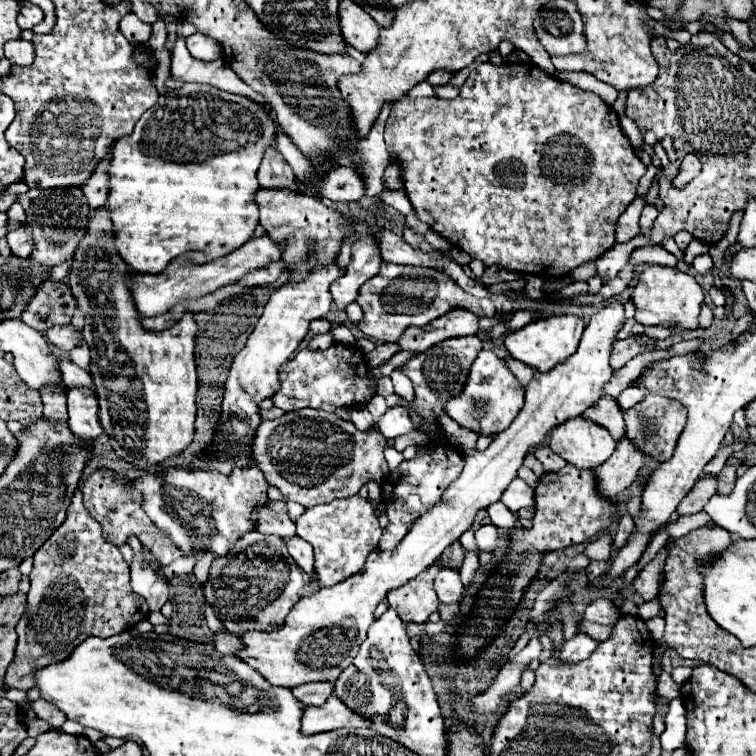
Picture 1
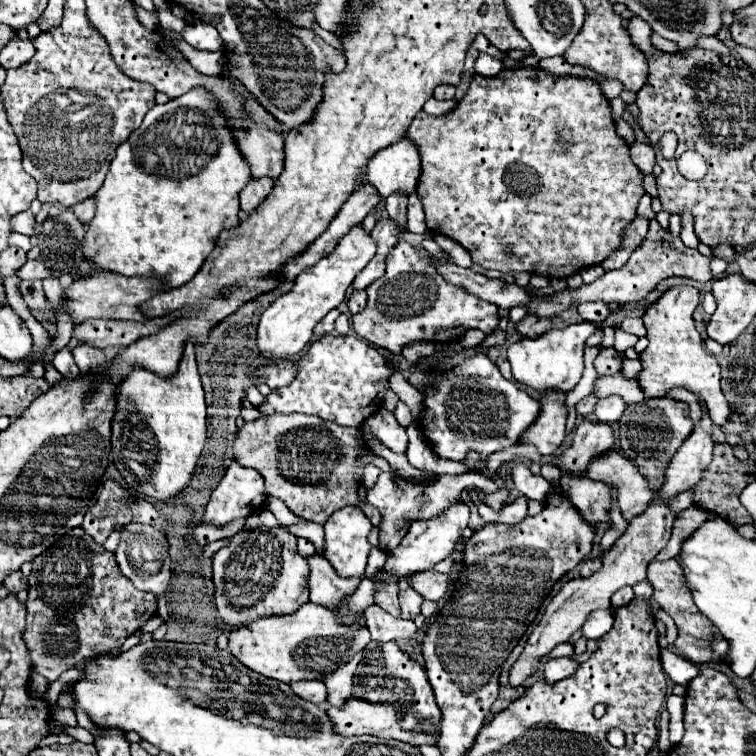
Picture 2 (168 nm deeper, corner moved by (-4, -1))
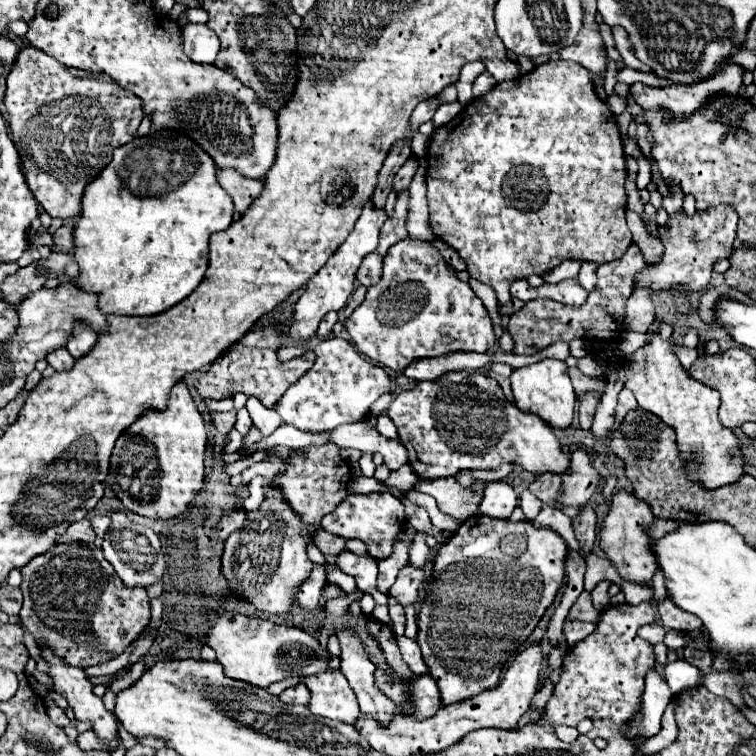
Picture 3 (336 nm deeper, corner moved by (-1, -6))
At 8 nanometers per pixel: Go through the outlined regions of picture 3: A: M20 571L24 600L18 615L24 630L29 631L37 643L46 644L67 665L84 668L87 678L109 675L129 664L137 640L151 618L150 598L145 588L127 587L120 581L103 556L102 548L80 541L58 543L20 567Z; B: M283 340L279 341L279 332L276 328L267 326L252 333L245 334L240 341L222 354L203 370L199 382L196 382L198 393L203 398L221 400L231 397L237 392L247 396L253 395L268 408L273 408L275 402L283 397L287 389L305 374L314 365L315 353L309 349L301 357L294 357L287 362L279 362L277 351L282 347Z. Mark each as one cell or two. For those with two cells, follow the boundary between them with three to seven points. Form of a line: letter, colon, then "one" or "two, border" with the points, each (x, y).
A: two, border (136, 640), (134, 639), (124, 649), (106, 661), (84, 668)
B: one

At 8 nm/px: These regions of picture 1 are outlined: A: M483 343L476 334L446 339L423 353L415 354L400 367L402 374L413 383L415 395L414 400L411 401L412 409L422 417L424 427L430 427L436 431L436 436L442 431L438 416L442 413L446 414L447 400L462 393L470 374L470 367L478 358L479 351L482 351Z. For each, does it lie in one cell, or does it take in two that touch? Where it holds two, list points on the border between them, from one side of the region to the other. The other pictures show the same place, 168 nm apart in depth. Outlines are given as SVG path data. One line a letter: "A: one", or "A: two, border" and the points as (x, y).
A: one

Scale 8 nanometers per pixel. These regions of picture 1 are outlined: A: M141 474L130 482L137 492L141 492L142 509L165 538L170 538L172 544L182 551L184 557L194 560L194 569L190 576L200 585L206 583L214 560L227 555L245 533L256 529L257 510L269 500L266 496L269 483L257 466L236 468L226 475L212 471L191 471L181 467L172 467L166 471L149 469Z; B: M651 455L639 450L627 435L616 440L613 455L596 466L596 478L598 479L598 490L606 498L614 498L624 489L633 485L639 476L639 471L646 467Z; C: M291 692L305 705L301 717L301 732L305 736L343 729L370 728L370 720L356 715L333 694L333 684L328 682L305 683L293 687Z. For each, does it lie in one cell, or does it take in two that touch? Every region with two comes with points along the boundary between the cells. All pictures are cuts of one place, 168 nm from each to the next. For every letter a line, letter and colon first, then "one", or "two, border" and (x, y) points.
A: one
B: one
C: two, border (332, 693), (322, 704), (305, 706)

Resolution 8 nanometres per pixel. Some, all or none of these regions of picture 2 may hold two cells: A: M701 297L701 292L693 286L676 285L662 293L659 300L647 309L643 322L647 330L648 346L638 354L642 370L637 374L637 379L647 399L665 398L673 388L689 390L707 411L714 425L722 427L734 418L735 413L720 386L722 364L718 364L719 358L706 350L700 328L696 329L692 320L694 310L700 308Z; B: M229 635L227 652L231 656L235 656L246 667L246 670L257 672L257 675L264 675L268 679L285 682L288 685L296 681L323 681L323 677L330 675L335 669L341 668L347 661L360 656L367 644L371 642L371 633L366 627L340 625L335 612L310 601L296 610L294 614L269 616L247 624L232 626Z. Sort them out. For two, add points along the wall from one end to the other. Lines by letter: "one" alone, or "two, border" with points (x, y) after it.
A: one
B: one

